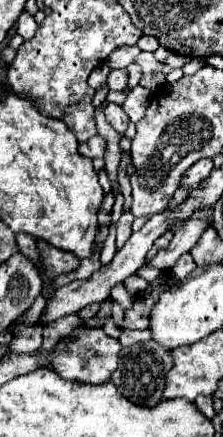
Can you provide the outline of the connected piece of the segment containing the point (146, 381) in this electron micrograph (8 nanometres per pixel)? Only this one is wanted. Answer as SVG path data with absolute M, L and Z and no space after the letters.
M156 340L138 342L120 350L118 368L112 374L112 382L130 402L140 406L156 406L164 400L162 390L166 386L166 374L170 368L172 368L172 350L160 346Z

